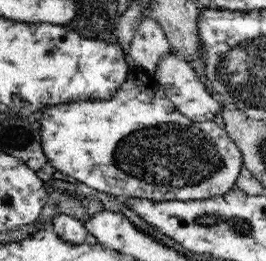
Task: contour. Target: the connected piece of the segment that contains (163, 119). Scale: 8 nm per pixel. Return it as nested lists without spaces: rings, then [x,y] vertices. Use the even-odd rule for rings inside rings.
[[[127,56],[130,74],[112,100],[76,101],[68,106],[52,105],[38,115],[41,145],[48,162],[62,174],[76,178],[88,187],[114,195],[118,199],[146,199],[154,202],[203,201],[228,194],[236,188],[236,178],[243,166],[236,143],[213,119],[194,122],[181,115],[165,95],[153,73],[140,68]]]

